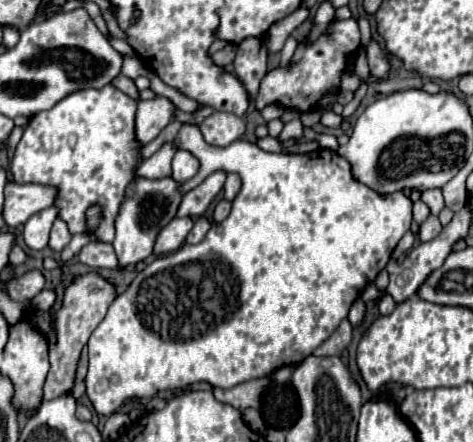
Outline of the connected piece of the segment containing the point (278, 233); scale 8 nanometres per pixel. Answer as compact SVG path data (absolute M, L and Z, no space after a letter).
M183 124L181 126L181 130L177 134L177 140L175 140L175 146L183 148L183 150L189 150L201 162L201 168L195 174L195 178L177 186L181 194L193 190L209 174L213 174L217 170L237 172L243 180L243 188L241 188L239 196L233 200L231 214L221 224L213 224L211 230L207 232L207 236L203 238L203 242L183 244L179 250L175 250L167 256L155 258L143 272L139 272L133 278L129 288L111 302L111 306L107 310L107 316L93 330L93 334L89 338L89 344L87 344L87 348L89 348L89 370L87 370L87 376L85 376L85 388L87 388L87 396L89 396L95 412L103 414L103 416L111 416L115 410L119 410L123 406L123 402L127 402L131 398L153 398L159 392L181 390L181 388L187 388L195 382L209 382L215 388L233 388L233 386L243 384L247 380L269 376L275 370L279 370L281 366L301 364L317 346L321 346L335 332L335 328L341 324L341 320L347 318L347 312L349 312L353 300L385 268L385 264L391 258L391 252L397 246L397 242L401 240L401 236L411 226L411 206L413 206L413 202L403 192L381 196L381 194L375 194L371 188L363 186L361 182L355 182L351 178L349 162L345 158L341 158L337 152L331 152L331 150L325 150L325 148L319 148L319 150L309 152L309 154L265 152L257 144L247 142L247 140L235 140L231 146L219 148L219 146L207 144L203 140L201 132L199 132L199 126L195 126L195 124Z

